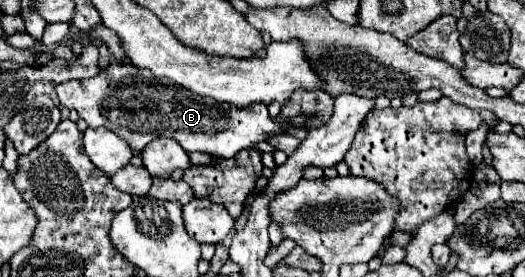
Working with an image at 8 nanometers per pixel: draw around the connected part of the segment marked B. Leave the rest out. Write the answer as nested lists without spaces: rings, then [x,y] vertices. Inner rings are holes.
[[[122,60],[110,62],[110,66],[94,78],[88,80],[68,80],[54,86],[62,106],[76,110],[80,118],[86,120],[90,128],[106,126],[132,150],[142,150],[156,138],[172,138],[186,152],[206,152],[222,158],[232,158],[244,148],[252,148],[258,142],[268,140],[270,136],[284,134],[288,128],[304,128],[310,122],[310,116],[298,114],[294,118],[272,118],[268,106],[262,102],[250,104],[246,108],[236,108],[230,104],[220,104],[212,98],[198,96],[172,80],[162,80],[152,76],[152,72],[134,68]],[[120,108],[128,108],[128,132],[122,132],[126,116],[120,114]]]

